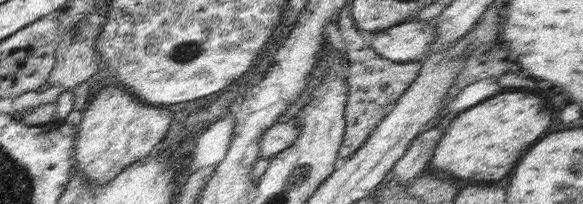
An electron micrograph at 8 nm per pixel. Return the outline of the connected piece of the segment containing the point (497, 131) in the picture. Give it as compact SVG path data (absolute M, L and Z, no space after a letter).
M505 92L459 114L437 142L429 167L450 178L461 176L475 182L497 182L517 166L517 160L545 134L553 116L539 96Z

